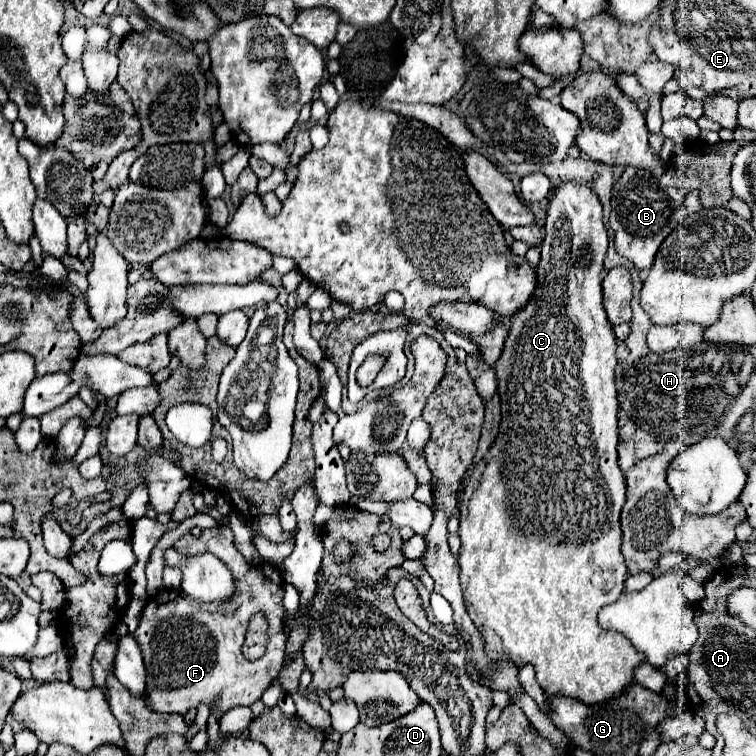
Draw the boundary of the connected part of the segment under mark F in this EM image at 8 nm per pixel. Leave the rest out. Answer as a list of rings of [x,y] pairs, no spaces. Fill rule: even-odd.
[[[221,524],[219,528],[213,530],[203,530],[201,536],[193,536],[189,532],[185,532],[175,544],[173,548],[179,550],[181,554],[186,556],[194,556],[201,552],[211,552],[217,558],[223,560],[223,564],[231,570],[233,574],[233,584],[235,584],[235,592],[233,596],[223,604],[223,602],[215,602],[215,604],[203,604],[197,600],[191,600],[189,596],[185,596],[181,590],[161,590],[159,594],[155,594],[141,616],[141,624],[135,630],[135,640],[141,648],[141,652],[145,652],[145,670],[149,670],[147,676],[147,702],[153,710],[157,712],[165,712],[165,714],[187,714],[189,708],[197,708],[199,704],[205,704],[211,712],[217,714],[217,720],[229,712],[235,706],[249,706],[255,700],[259,700],[263,696],[263,692],[273,684],[273,680],[277,678],[281,664],[283,664],[283,650],[285,650],[285,642],[287,636],[283,632],[283,618],[285,618],[285,608],[283,608],[283,578],[281,578],[281,570],[275,564],[269,562],[261,562],[261,566],[257,564],[249,564],[233,546],[233,532],[229,530],[227,524]],[[257,612],[263,612],[267,616],[269,628],[267,628],[267,652],[263,658],[249,662],[243,654],[241,654],[241,644],[245,640],[245,632],[249,626],[249,618]]]

